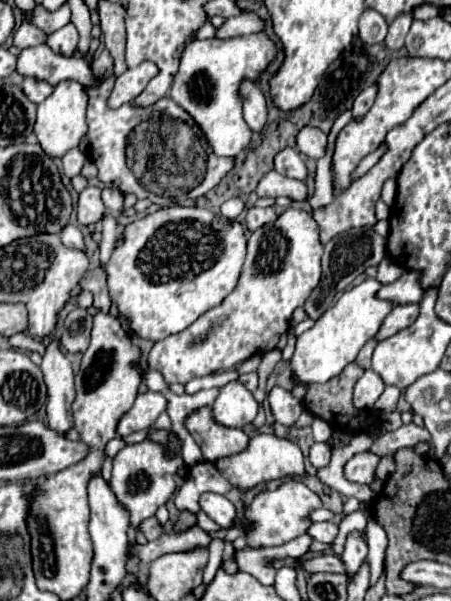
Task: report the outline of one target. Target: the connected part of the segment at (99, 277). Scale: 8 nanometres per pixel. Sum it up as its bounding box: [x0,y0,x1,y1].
[82,269,110,313]

